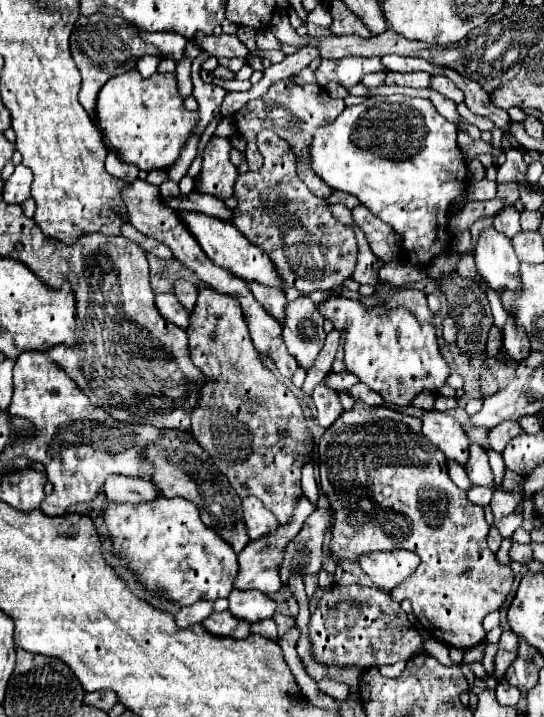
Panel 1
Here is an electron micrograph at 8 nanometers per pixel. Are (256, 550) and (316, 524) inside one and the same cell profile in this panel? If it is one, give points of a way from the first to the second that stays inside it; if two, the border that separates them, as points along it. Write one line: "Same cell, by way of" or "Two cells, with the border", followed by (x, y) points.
Two cells, with the border (279, 571), (280, 562), (284, 559), (284, 548), (287, 548), (287, 545), (299, 534), (299, 531), (301, 531), (305, 521), (314, 509)

